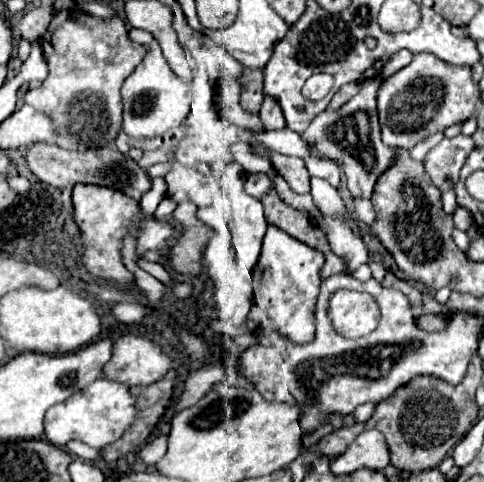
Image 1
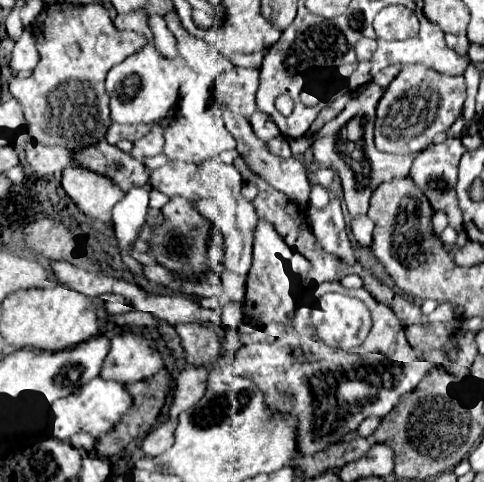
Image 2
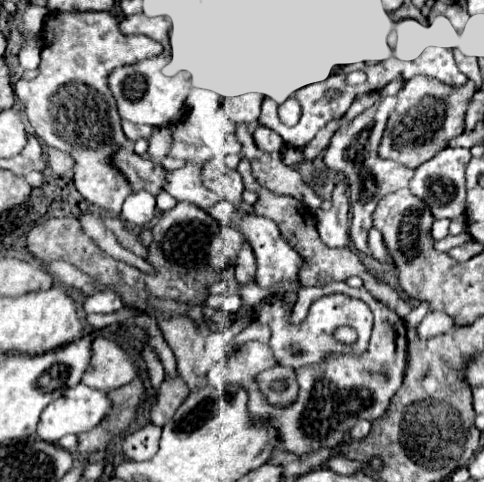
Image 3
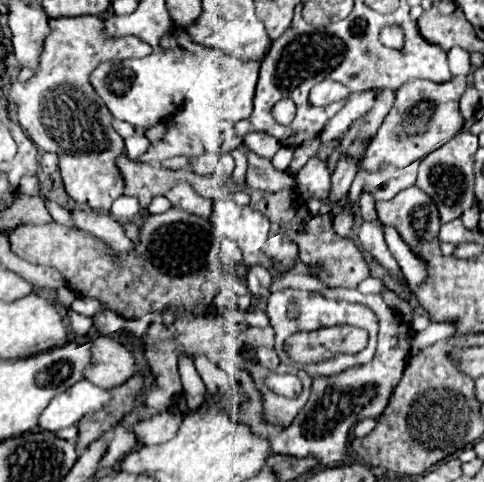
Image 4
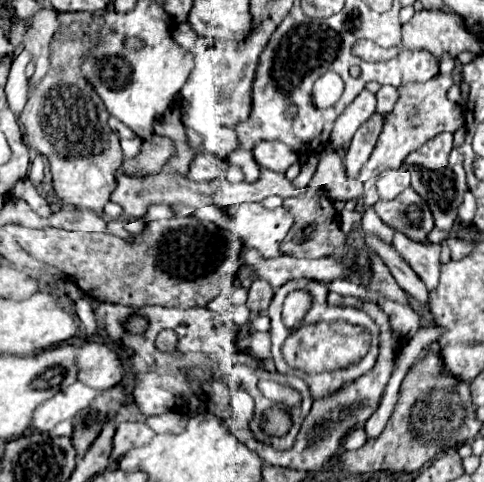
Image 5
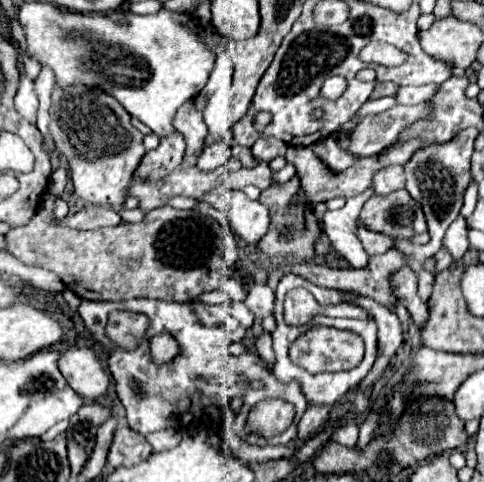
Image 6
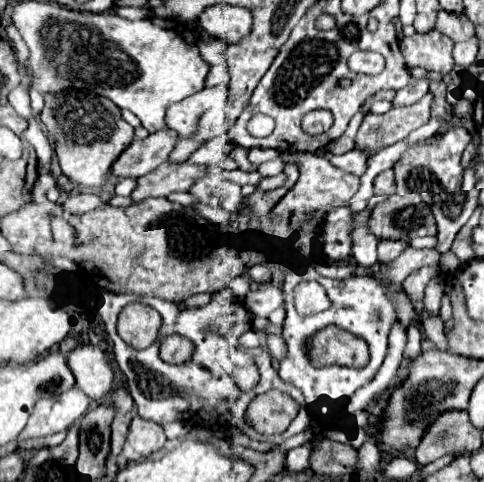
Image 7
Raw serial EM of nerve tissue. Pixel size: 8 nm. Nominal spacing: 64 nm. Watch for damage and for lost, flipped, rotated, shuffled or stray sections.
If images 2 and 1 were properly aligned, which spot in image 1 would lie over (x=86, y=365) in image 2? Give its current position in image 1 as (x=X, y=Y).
(x=80, y=371)

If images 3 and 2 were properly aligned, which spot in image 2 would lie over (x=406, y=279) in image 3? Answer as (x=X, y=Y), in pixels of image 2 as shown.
(x=404, y=285)

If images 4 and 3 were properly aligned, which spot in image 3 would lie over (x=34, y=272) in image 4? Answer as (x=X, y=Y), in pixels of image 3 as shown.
(x=44, y=269)

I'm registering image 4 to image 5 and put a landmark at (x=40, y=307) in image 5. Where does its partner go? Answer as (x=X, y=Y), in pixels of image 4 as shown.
(x=26, y=313)

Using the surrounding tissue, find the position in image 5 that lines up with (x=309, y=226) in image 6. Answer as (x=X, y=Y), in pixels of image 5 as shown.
(x=328, y=227)

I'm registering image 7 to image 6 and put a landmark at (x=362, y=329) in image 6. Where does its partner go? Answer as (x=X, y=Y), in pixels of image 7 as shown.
(x=368, y=326)

